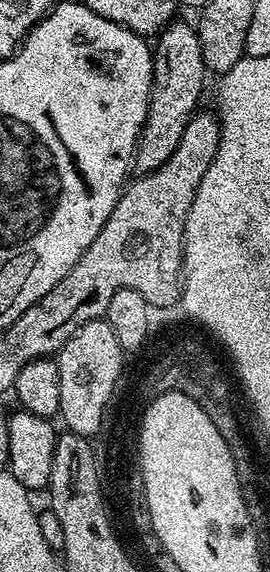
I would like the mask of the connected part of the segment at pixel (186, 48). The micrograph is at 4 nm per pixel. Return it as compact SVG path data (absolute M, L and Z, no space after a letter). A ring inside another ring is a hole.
M173 21L160 32L154 43L152 57L152 104L148 106L148 116L140 130L140 140L136 142L134 167L137 172L156 171L166 161L170 153L178 149L182 133L192 116L197 114L200 98L204 95L204 75L206 68L202 57L200 33L195 26Z

